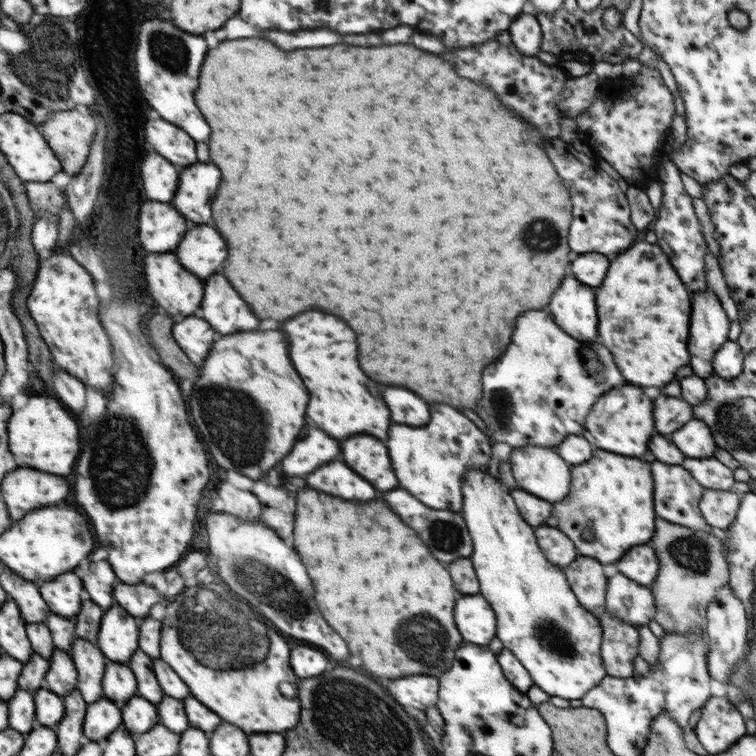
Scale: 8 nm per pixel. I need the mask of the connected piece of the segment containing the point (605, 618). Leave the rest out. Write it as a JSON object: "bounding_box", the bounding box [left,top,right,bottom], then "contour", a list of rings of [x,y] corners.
{"bounding_box":[600,610,640,678],"contour":[[[600,610],[600,616],[605,628],[603,656],[607,674],[618,678],[633,677],[640,640],[636,624],[628,624],[604,610]]]}

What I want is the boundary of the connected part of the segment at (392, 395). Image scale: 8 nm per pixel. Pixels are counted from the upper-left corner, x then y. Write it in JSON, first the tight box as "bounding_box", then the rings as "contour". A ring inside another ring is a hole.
{"bounding_box":[386,388,430,426],"contour":[[[388,388],[386,400],[390,400],[390,408],[394,408],[394,422],[408,426],[426,426],[430,420],[428,404],[410,390],[404,388]]]}

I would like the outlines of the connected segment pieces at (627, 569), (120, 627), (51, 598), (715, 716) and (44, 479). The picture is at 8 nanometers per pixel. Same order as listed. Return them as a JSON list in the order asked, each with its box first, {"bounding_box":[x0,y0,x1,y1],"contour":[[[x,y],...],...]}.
[{"bounding_box":[612,546,660,587],"contour":[[[650,546],[634,548],[634,552],[625,555],[620,562],[612,566],[613,571],[622,573],[626,578],[651,587],[656,582],[657,572],[660,571],[660,558]]]},{"bounding_box":[99,604,141,665],"contour":[[[120,604],[107,611],[99,644],[110,660],[128,665],[141,650],[141,623],[141,618]]]},{"bounding_box":[41,572,87,618],"contour":[[[74,572],[57,576],[53,581],[41,585],[42,594],[49,602],[52,612],[72,618],[77,617],[83,609],[87,597],[87,588]]]},{"bounding_box":[694,696,747,754],"contour":[[[711,696],[701,710],[702,718],[694,731],[709,754],[721,754],[747,736],[744,718],[727,696]]]},{"bounding_box":[2,466,70,522],"contour":[[[19,466],[6,476],[2,496],[17,522],[32,511],[60,504],[70,496],[70,490],[70,482],[64,476]]]}]

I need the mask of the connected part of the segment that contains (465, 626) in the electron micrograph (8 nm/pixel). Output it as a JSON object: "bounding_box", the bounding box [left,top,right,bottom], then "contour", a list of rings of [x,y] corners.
{"bounding_box":[458,593,497,646],"contour":[[[480,593],[458,600],[458,628],[462,628],[466,642],[486,646],[496,636],[497,616],[490,605]]]}

